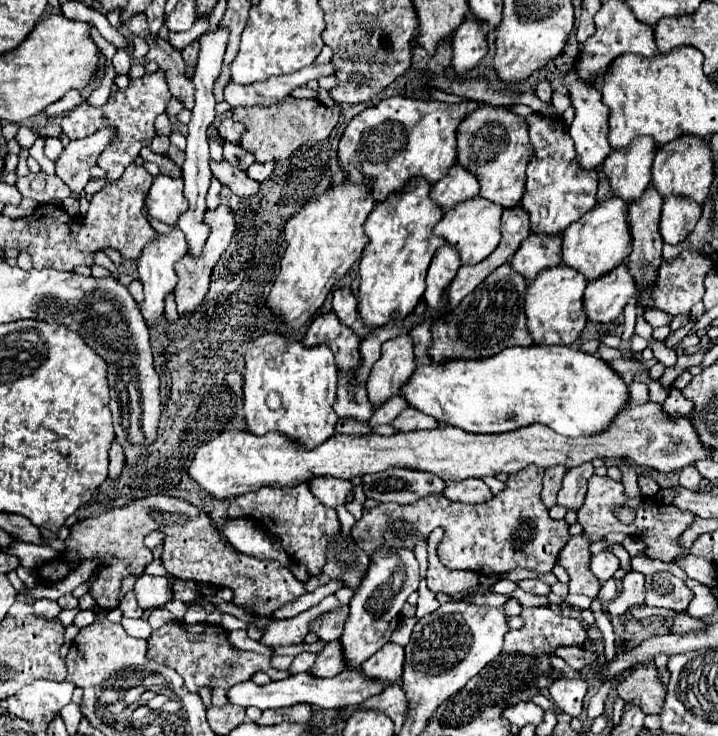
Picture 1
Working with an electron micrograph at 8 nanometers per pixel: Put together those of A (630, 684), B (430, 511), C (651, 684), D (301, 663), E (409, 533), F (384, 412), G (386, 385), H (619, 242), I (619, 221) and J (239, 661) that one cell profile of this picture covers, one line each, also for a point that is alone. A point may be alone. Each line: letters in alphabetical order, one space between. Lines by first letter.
A C
B E
D
F
G
H I
J

